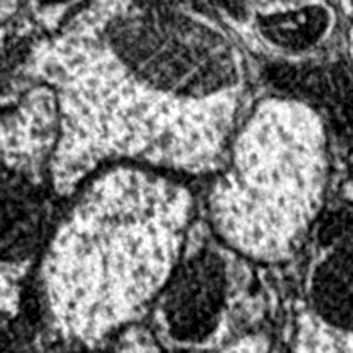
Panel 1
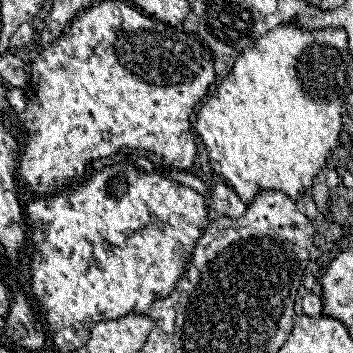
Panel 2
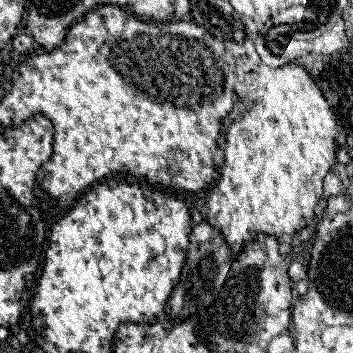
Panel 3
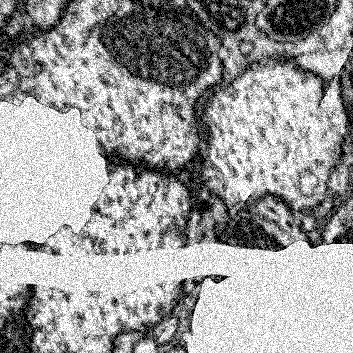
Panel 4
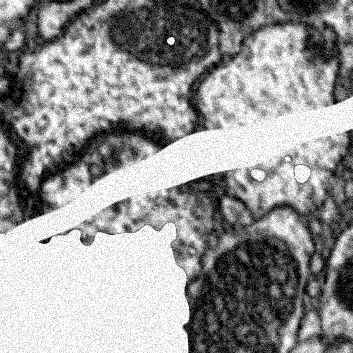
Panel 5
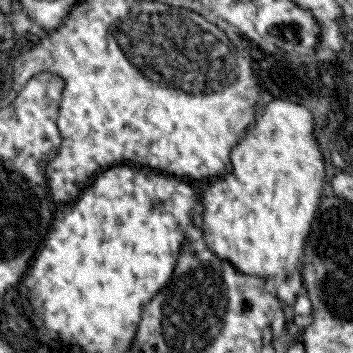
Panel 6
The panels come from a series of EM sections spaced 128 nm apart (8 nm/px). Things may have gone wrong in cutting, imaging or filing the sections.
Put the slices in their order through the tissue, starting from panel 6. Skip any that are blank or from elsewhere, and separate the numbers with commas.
6, 1, 3, 4, 5, 2

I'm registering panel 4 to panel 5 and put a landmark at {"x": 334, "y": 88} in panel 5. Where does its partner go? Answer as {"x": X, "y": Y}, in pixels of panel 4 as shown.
{"x": 345, "y": 88}

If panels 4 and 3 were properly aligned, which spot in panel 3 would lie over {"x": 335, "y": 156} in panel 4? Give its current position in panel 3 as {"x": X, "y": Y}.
{"x": 329, "y": 157}

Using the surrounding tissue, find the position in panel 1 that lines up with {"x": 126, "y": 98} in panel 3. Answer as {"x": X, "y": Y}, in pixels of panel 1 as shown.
{"x": 129, "y": 84}

